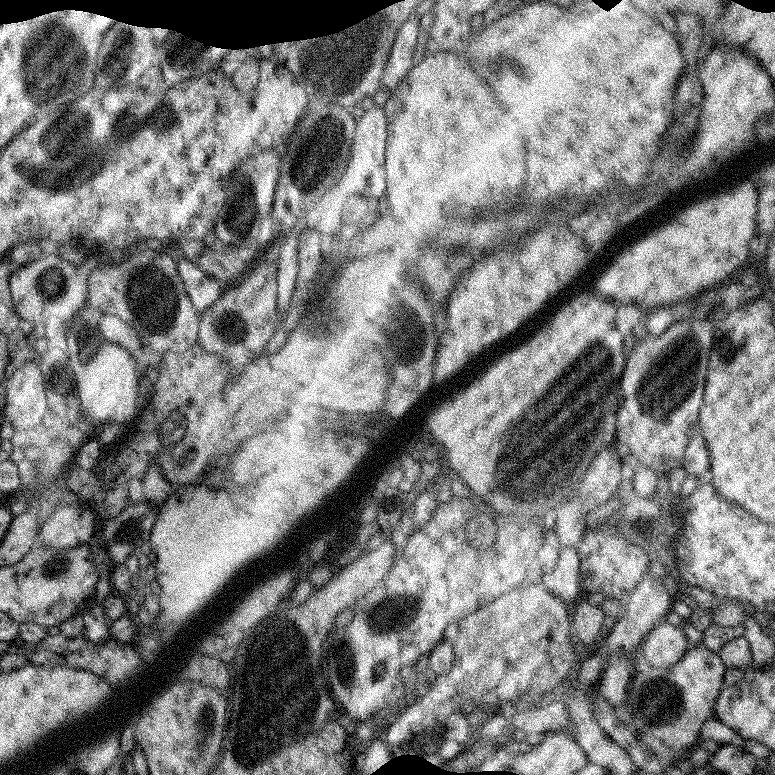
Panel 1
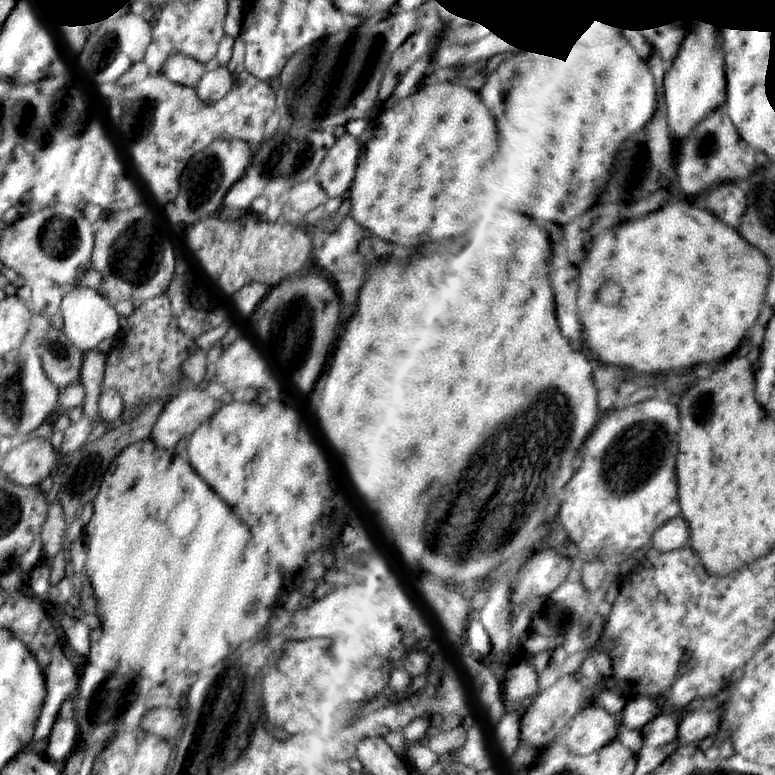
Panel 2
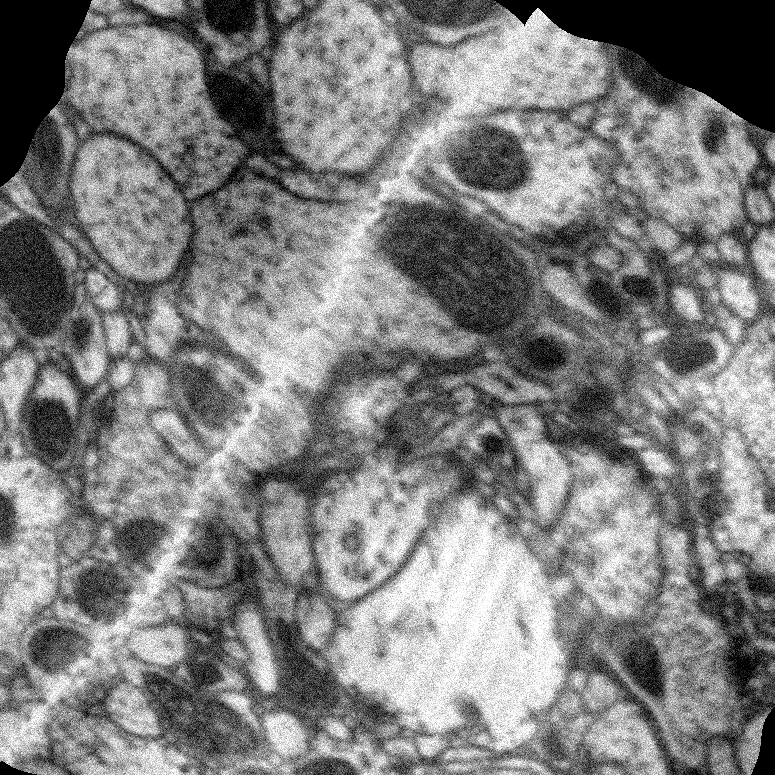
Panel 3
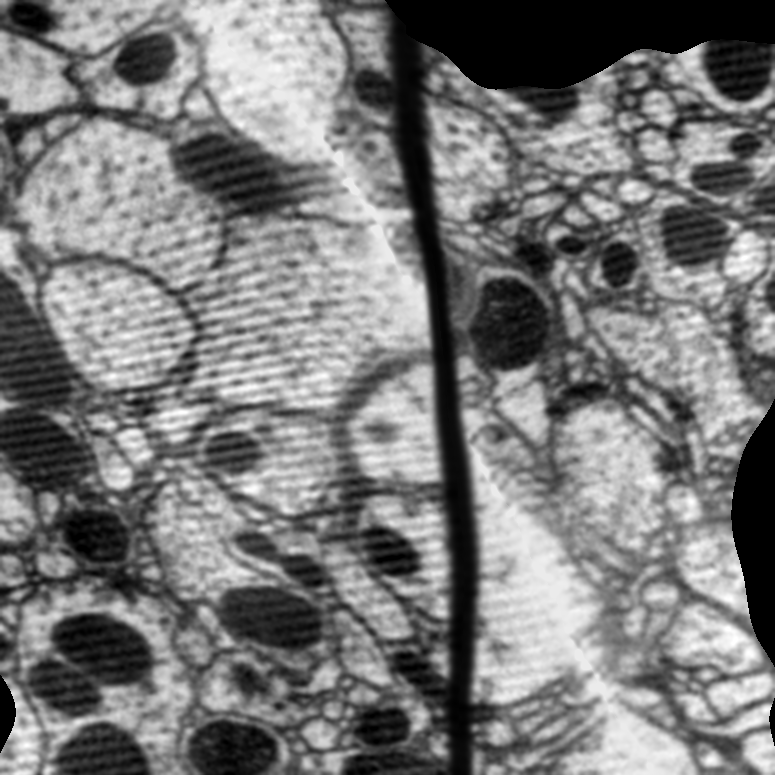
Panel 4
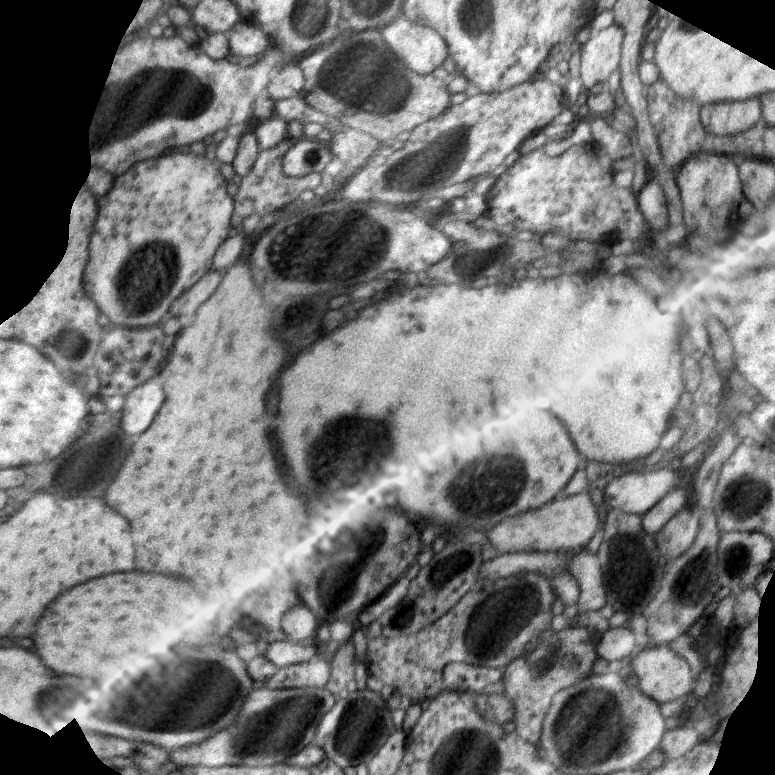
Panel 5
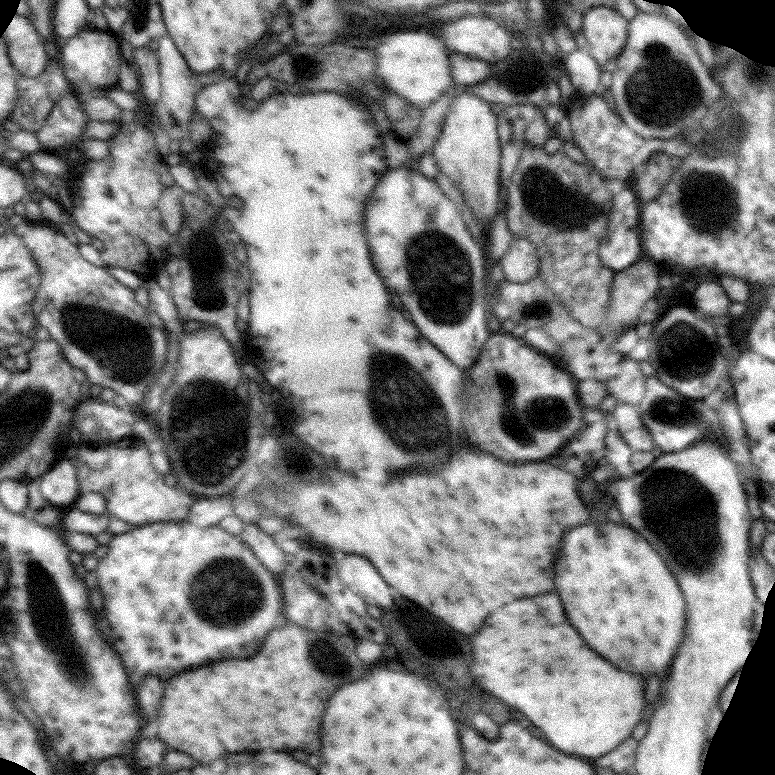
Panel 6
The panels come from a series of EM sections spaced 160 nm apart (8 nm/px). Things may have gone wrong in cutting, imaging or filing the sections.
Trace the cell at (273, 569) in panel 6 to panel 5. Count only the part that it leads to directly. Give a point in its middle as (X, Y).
(188, 303)

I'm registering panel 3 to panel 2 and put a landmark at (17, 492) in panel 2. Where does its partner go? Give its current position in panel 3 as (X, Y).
(320, 762)

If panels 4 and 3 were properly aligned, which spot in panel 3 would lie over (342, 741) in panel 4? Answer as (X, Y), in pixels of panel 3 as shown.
(169, 671)

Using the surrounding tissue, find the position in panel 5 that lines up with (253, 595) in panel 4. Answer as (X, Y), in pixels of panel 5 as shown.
(467, 620)

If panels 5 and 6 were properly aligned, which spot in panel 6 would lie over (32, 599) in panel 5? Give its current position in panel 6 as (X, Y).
(607, 664)

